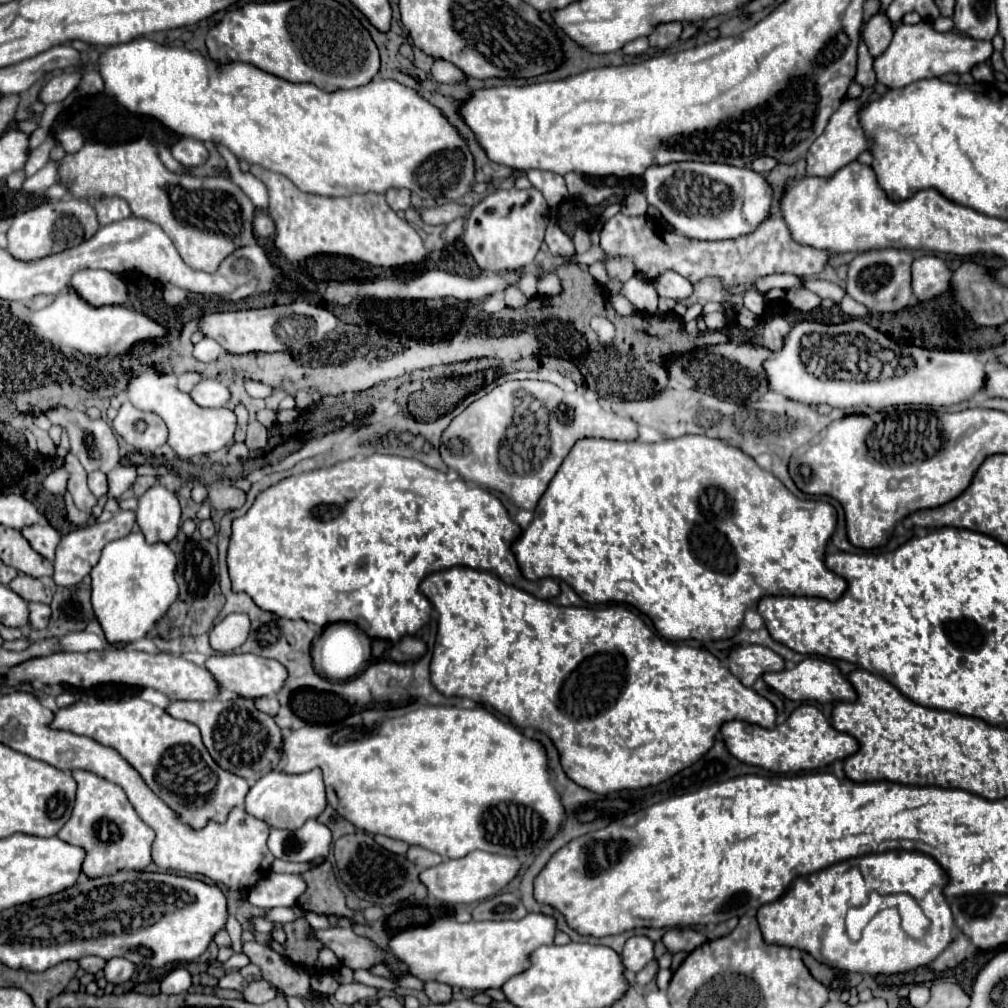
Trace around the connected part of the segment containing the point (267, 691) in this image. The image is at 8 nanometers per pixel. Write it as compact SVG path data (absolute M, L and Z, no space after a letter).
M217 654L205 662L205 668L221 682L223 688L237 692L243 698L277 696L277 692L285 686L287 680L287 668L283 664L279 664L277 660L251 654Z

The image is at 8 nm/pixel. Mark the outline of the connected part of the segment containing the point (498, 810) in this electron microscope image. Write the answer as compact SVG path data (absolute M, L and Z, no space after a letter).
M413 702L407 706L399 706L399 708L389 708L389 710L363 710L333 726L305 726L299 730L291 730L283 738L283 756L287 760L285 768L283 768L287 774L301 774L301 772L309 772L311 768L319 766L323 770L329 806L339 816L353 822L357 828L361 828L369 834L383 834L383 836L403 840L409 846L423 846L431 852L441 854L443 858L463 858L473 850L485 850L485 852L493 852L493 854L515 856L519 860L525 860L525 854L527 854L527 860L529 860L529 856L533 856L535 848L543 848L549 840L553 840L559 834L561 824L565 820L565 808L561 802L561 794L557 792L557 788L551 782L551 774L549 774L549 766L547 766L547 752L545 752L543 744L523 736L517 728L513 728L507 722L501 722L500 718L493 716L485 708L467 710L467 708L457 708L457 706L431 706L431 704Z

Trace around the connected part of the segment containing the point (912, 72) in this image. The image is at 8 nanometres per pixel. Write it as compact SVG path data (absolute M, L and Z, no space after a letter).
M919 22L915 26L897 24L891 46L879 60L875 60L875 74L881 84L887 88L903 88L915 80L923 80L923 76L943 76L947 72L969 72L975 64L987 62L993 54L991 42L975 40L965 34L955 32L935 32L931 22Z

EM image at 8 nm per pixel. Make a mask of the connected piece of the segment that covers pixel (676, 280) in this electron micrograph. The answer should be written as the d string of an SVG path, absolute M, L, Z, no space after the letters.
M663 272L659 274L655 280L651 280L653 288L657 290L659 296L665 296L665 298L673 298L677 302L683 302L691 296L693 292L693 286L689 280L685 280L683 276L679 276L677 272Z

